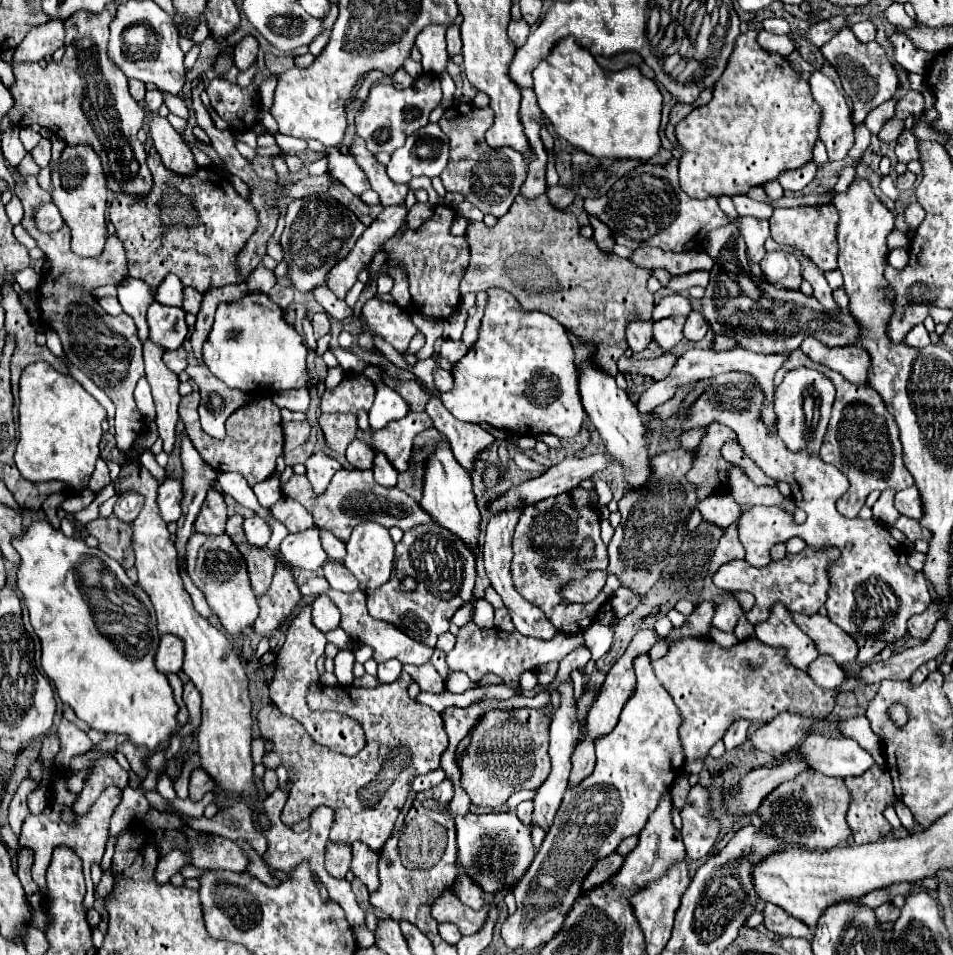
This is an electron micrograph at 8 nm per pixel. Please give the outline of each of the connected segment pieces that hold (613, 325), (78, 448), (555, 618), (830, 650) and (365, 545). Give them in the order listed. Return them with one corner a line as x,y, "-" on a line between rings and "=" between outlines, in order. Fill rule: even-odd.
518,195
510,211
498,219
494,227
486,227
484,223
470,223
466,227
466,241
470,245
470,265
462,277
460,291
462,293
478,293
486,291
486,271
504,271
498,287
506,289
516,297
524,311
540,311
572,331
580,335
584,341
594,341
596,345
596,363
604,367
610,375
618,373
616,361
626,351
624,329
634,319
650,319
654,309
654,295
646,289
646,281
652,275
648,269
632,265
628,259
622,259
614,253
602,253
594,239
584,239
578,235
576,217
570,213
554,209
546,195
536,197
534,201
=
30,363
20,377
20,441
16,447
16,467
28,481
64,481
70,489
86,489
94,463
100,455
102,421
106,409
72,377
54,371
48,363
=
556,495
556,497
548,497
544,501
538,501
534,505
524,507
522,517
518,519
516,531
514,531
514,539
512,539
512,547
514,547
514,559
512,559
512,581
514,581
514,589
518,589
518,593
530,601
532,605
538,605
538,609
542,609
542,613
546,613
546,617
552,621
552,625
562,631
562,633
582,633
588,625
592,625
592,621
596,619
600,607
614,595
614,591
620,587
620,581
608,573
604,587
600,589
598,597
590,603
566,603
562,599
562,585
568,583
574,577
586,577
588,575
588,563
578,567
572,565
576,549
580,545
582,537
594,537
596,543
596,557
594,561
590,561
590,567
606,571
608,569
608,555
606,555
606,545
600,539
600,519
596,515
594,509
584,507
578,509
572,505
572,499
568,495
-
540,565
550,565
556,571
554,579
546,579
540,573
=
794,613
794,621
814,641
818,653
830,655
838,665
846,665
856,659
856,641
848,633
842,633
842,629
838,629
838,625
834,625
828,617
818,613
810,617
=
368,521
352,531
346,543
348,555
344,565
354,573
360,591
370,595
390,579
394,565
394,543
386,527

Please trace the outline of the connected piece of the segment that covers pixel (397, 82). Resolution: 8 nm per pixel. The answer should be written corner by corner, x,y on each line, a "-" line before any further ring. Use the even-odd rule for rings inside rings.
398,69
394,75
392,75
392,85
396,87
396,89
406,89
406,87
410,87
412,85
412,77
404,71
404,69

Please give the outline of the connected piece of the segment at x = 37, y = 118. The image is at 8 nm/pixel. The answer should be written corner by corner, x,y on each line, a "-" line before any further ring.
116,3
102,13
74,13
66,21
66,53
60,63
50,61
46,69
38,63
22,63
14,67
16,83
10,87
16,105
8,117
18,127
40,125
64,139
68,145
92,145
102,159
110,191
146,195
152,189
152,177
146,167
144,145
136,139
144,121
142,107
128,91
126,75
108,57
110,21
114,19

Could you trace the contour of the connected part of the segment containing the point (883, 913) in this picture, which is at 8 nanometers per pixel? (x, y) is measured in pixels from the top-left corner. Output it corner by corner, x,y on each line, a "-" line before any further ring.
884,903
884,905
880,905
874,913
876,913
876,917
878,917
880,923
894,923
894,921
898,919
900,909
894,907
892,903

